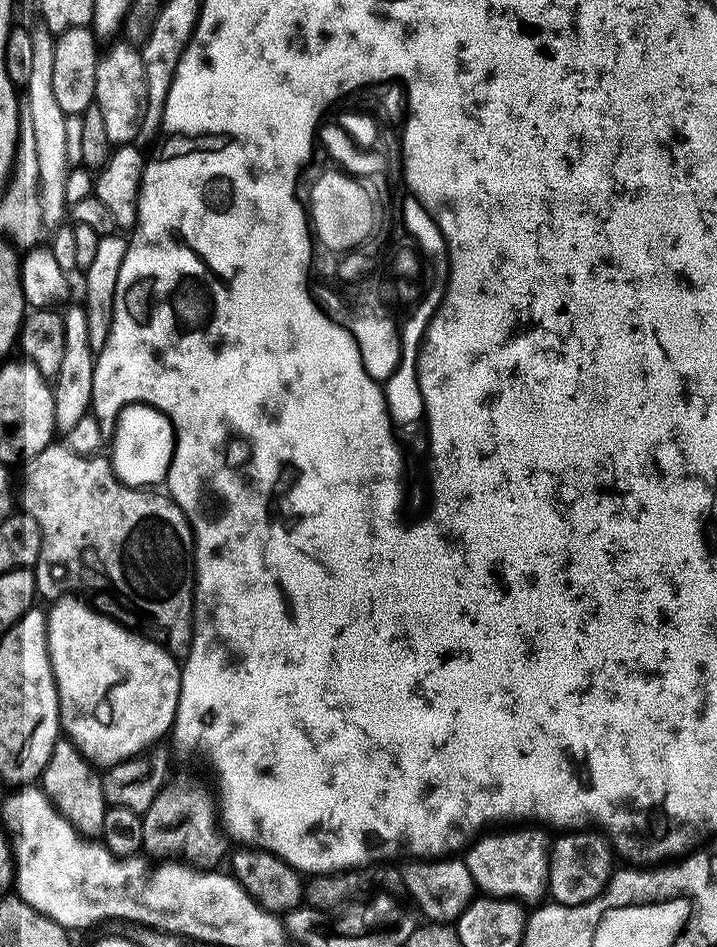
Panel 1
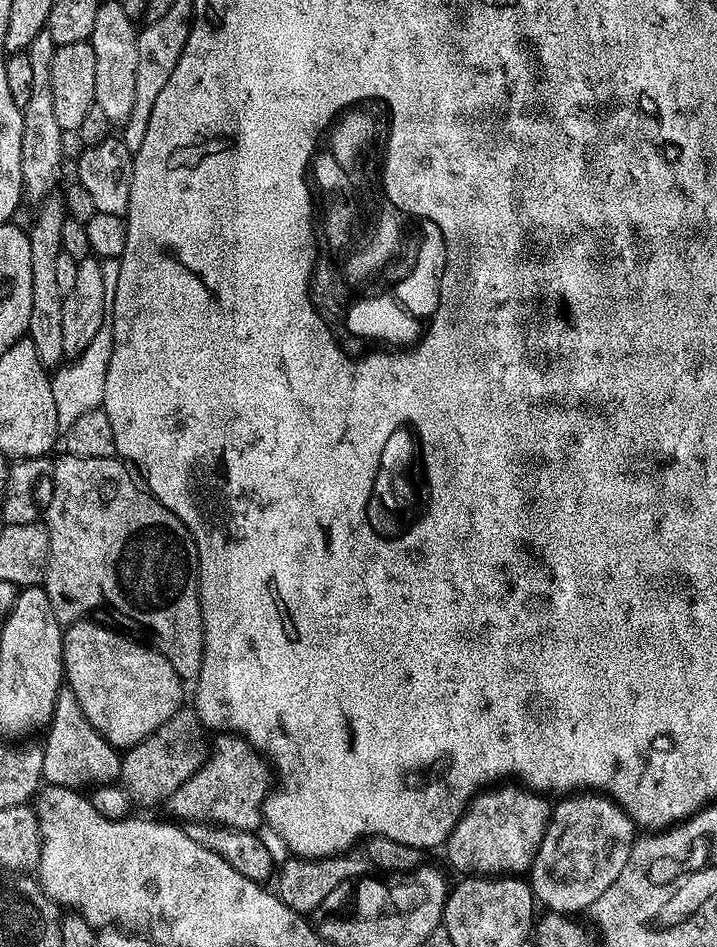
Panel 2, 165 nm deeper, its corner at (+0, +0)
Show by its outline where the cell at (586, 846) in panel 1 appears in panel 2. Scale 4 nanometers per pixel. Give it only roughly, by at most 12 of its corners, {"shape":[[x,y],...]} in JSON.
{"shape":[[604,794],[550,812],[533,897],[580,912],[618,878],[632,819]]}

